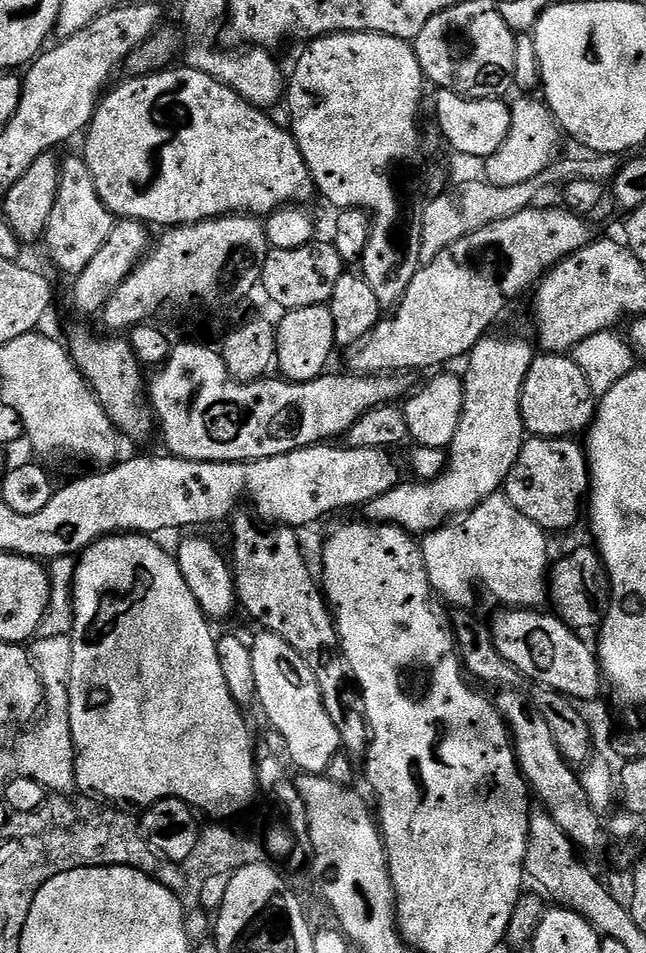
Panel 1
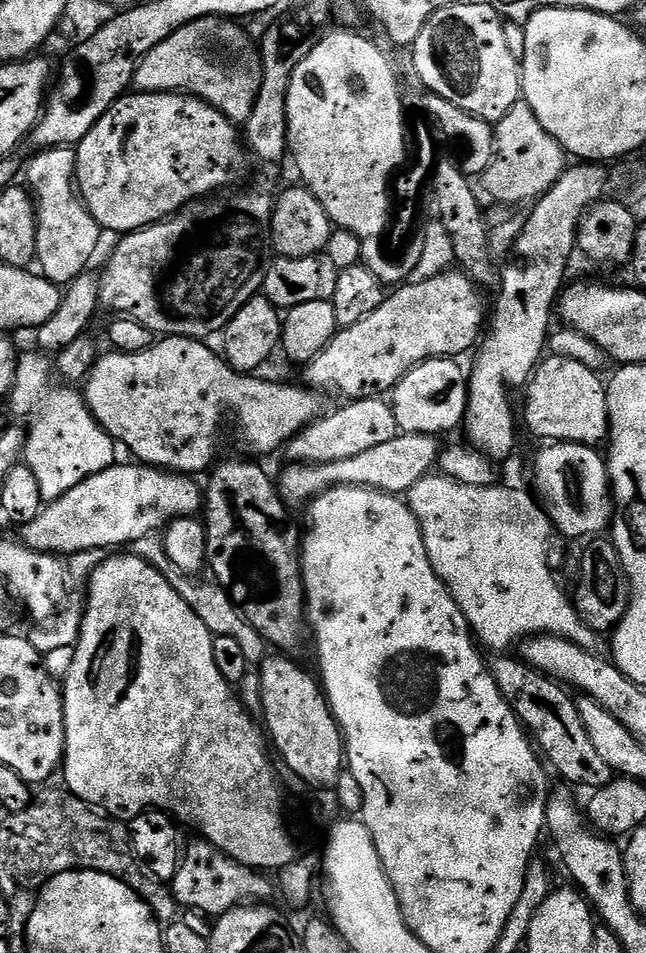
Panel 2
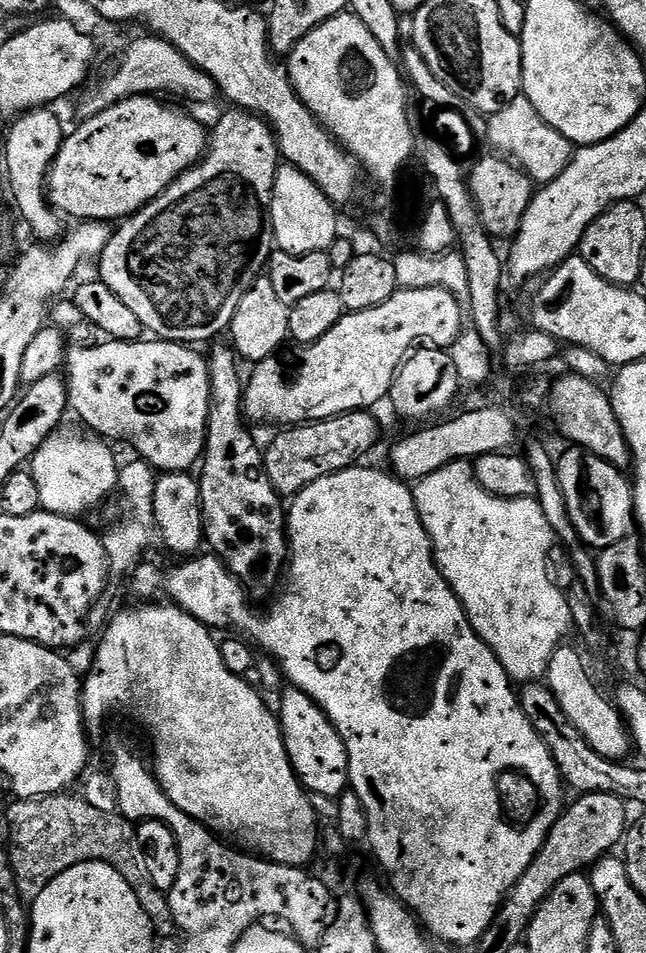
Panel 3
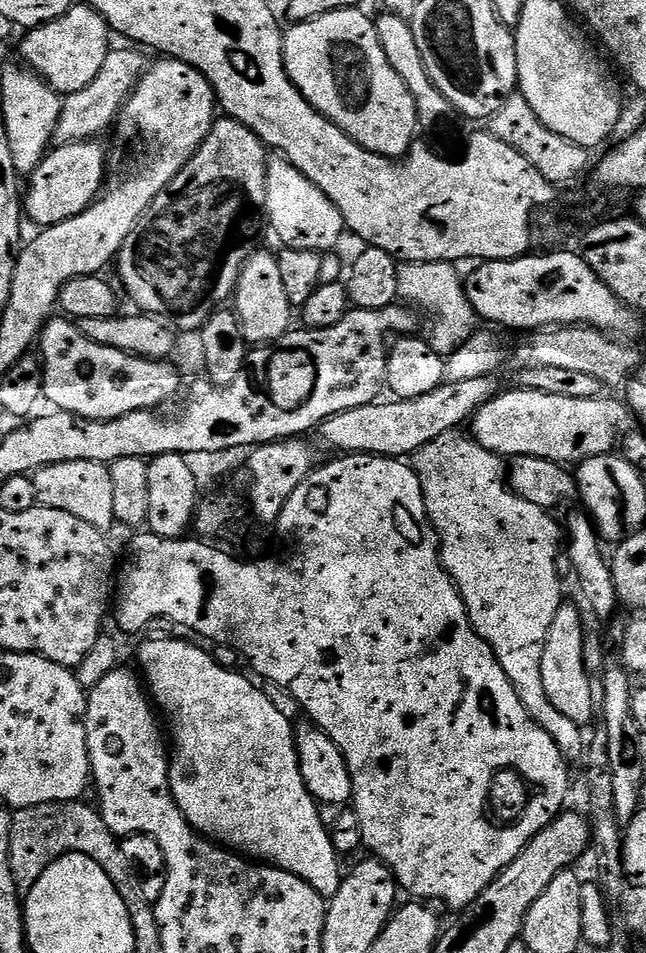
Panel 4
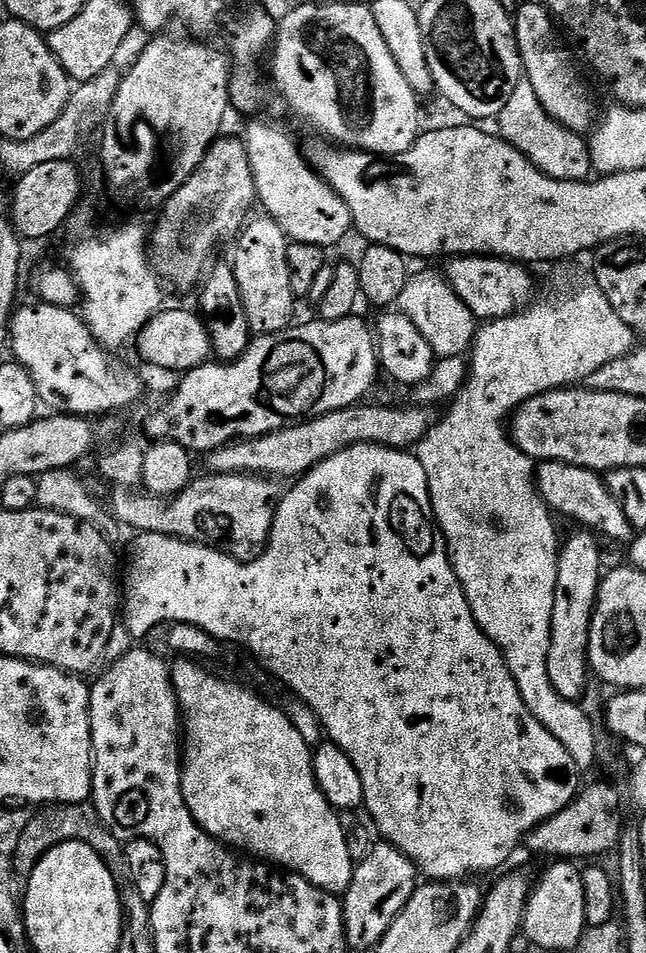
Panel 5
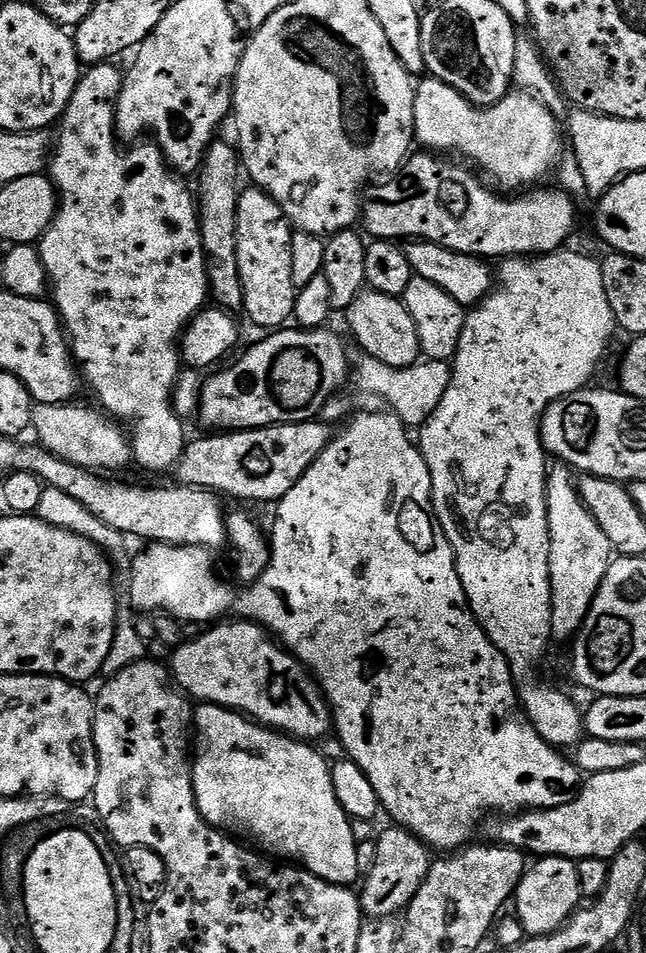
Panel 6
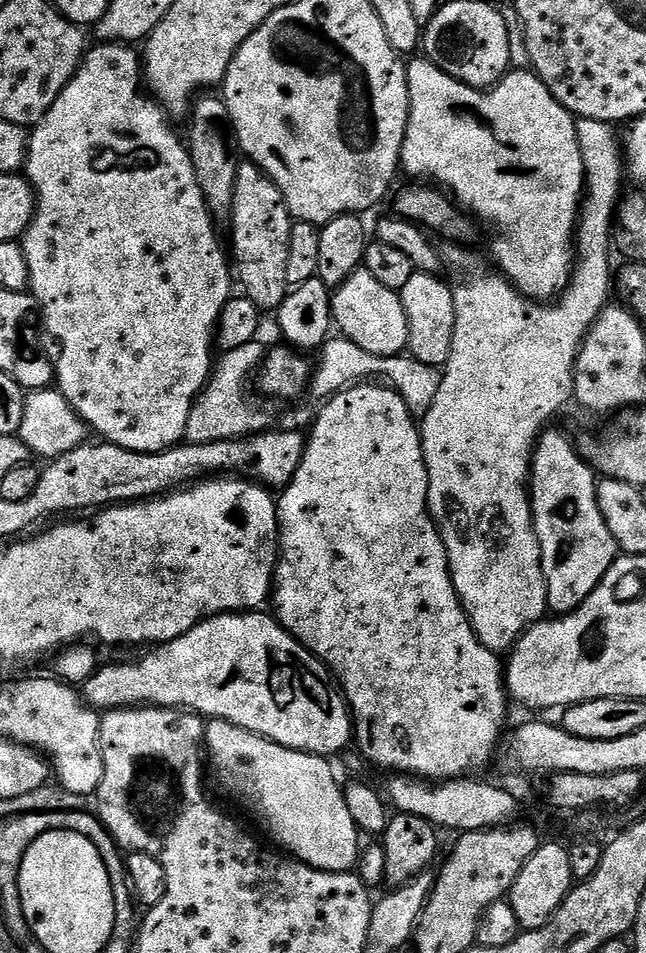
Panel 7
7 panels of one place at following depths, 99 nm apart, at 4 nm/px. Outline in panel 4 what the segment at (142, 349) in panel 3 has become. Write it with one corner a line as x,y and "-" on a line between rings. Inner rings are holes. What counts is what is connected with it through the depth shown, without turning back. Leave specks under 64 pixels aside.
49,319
38,337
38,356
44,374
43,399
49,400
53,409
91,420
113,420
131,412
159,409
159,404
181,395
180,376
175,366
168,364
172,362
146,360
96,344
83,336
71,319
56,319

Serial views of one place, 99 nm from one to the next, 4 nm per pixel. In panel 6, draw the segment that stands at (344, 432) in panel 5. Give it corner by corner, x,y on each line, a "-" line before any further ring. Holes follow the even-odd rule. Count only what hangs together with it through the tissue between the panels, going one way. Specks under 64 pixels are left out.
317,418
297,424
272,424
269,428
246,428
243,430
224,430
219,434
204,434
201,440
189,439
184,445
184,453
176,463
174,475
186,488
204,488
221,497
233,496
236,500
272,500
278,502
310,470
310,466
326,450
332,441
334,428

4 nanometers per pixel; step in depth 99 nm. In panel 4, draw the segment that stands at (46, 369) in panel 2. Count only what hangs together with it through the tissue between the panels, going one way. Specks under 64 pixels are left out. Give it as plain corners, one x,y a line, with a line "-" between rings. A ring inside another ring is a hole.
68,462
37,469
33,475
37,503
41,507
66,510
82,518
96,529
108,532
116,519
114,510
114,484
111,469
94,462

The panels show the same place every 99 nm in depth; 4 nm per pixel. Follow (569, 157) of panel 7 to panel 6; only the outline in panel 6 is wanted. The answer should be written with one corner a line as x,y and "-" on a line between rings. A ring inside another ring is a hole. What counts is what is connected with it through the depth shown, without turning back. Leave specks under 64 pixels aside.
424,78
416,84
416,97
414,98
414,126
416,127
415,139
425,144
425,149
436,154
452,154
457,152
465,161
471,162
489,181
497,180
499,187
512,188
504,190
520,190
523,184
536,186
548,175
553,175
562,156
560,152
560,136
562,140
562,124
556,121
556,116
539,100
539,95
527,90
512,90
503,96
497,104
489,108
477,108
470,103
458,90
446,86
446,82
435,78

